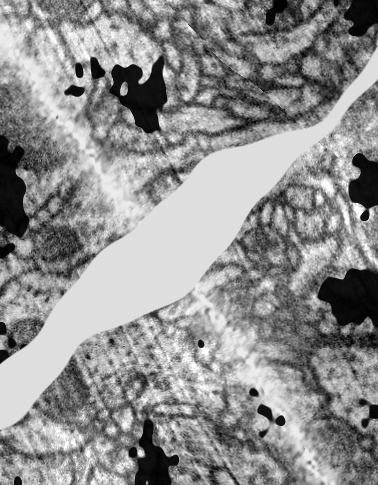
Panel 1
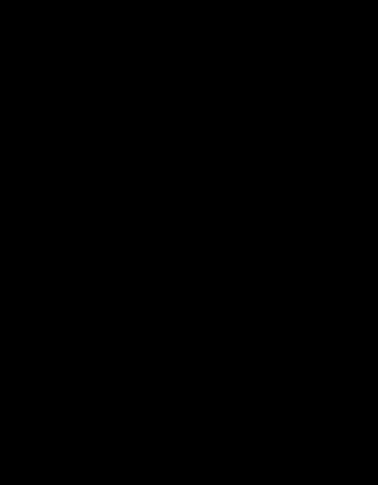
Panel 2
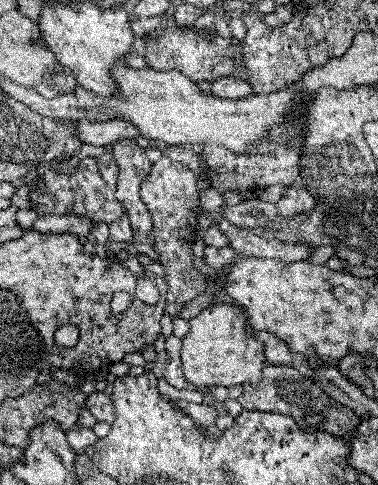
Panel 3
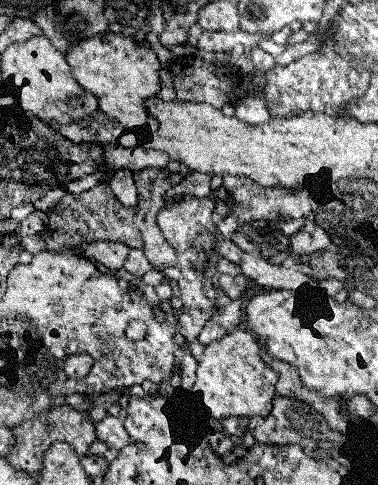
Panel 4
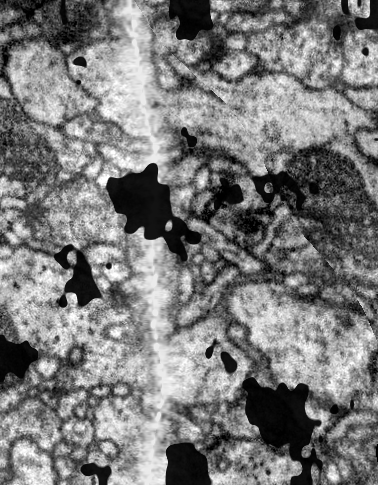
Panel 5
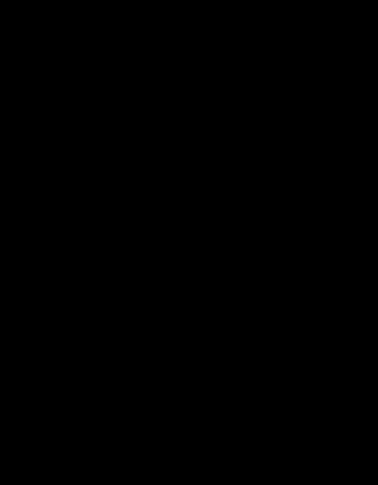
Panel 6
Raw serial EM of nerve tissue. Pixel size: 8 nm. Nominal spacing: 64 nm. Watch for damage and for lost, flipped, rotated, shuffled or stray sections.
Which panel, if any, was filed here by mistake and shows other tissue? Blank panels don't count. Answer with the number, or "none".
none

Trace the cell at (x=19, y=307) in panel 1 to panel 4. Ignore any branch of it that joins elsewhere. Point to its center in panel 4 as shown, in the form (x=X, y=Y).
(x=59, y=305)

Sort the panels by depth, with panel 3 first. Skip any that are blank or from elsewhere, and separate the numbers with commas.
3, 4, 5, 1

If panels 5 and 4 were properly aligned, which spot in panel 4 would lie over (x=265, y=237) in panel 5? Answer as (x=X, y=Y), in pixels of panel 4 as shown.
(x=284, y=246)

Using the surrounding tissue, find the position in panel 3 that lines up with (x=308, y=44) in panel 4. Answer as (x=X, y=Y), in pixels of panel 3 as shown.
(x=287, y=13)

